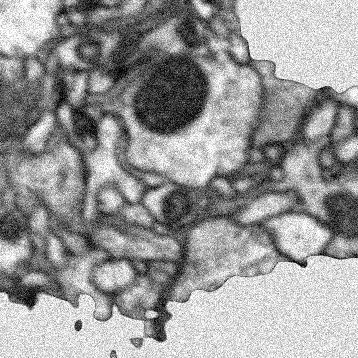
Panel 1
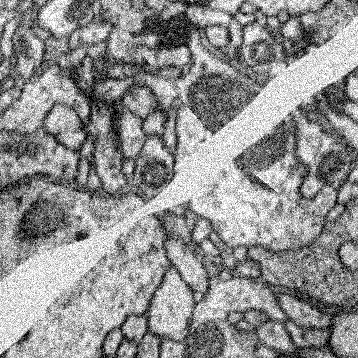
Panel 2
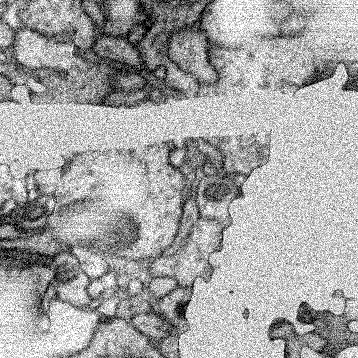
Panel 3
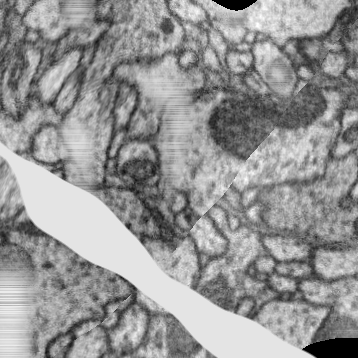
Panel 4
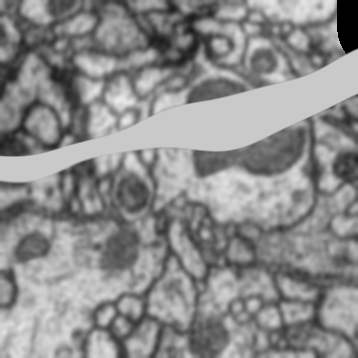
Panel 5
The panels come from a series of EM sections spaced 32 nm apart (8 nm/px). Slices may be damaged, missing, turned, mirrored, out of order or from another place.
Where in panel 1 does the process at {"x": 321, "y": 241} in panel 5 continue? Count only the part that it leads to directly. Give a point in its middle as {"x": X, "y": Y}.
{"x": 289, "y": 89}

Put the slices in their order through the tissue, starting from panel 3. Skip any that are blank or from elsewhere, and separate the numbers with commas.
3, 4, 1, 2, 5

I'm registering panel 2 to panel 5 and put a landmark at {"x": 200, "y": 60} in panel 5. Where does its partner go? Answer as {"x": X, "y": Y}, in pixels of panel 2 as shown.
{"x": 197, "y": 50}

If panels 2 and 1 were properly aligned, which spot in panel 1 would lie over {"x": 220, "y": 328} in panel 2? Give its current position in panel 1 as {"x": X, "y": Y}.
{"x": 334, "y": 192}

